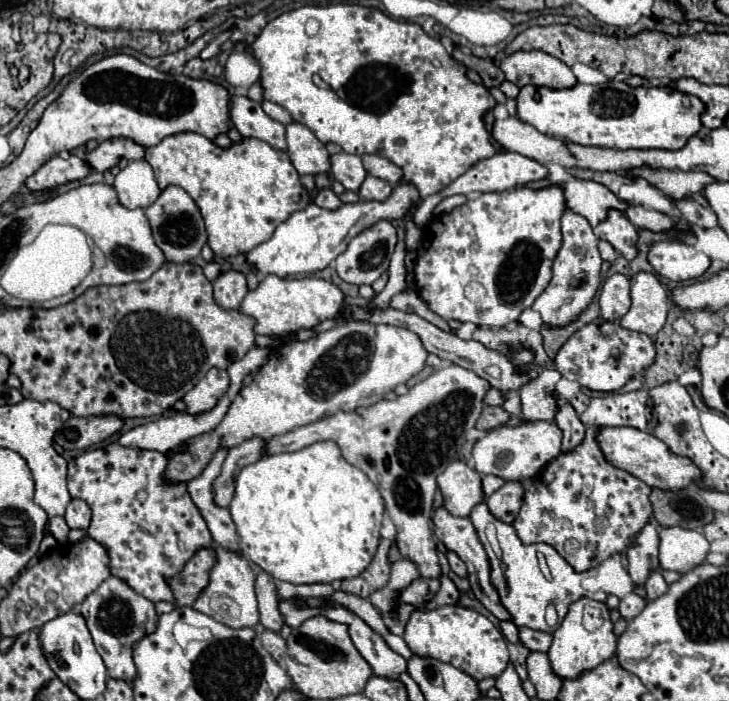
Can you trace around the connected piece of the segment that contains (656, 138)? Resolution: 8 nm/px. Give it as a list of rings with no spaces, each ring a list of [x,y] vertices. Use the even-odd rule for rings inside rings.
[[[609,80],[599,86],[575,84],[569,90],[549,90],[541,88],[541,98],[533,100],[535,88],[525,86],[517,96],[517,114],[523,122],[535,126],[541,134],[555,136],[561,140],[569,140],[581,146],[599,146],[599,148],[615,148],[615,150],[681,150],[691,136],[695,136],[703,124],[701,114],[705,112],[705,104],[697,96],[683,94],[669,86],[629,86],[627,82]]]

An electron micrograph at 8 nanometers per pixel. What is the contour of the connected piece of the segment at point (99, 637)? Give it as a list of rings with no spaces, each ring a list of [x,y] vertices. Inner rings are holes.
[[[109,576],[95,592],[91,592],[81,602],[79,614],[85,618],[87,628],[95,642],[95,650],[99,652],[99,656],[107,666],[107,676],[133,684],[133,680],[137,678],[133,648],[141,638],[155,632],[159,618],[155,612],[155,604],[145,596],[141,596],[139,592],[135,592],[125,580],[117,576]]]

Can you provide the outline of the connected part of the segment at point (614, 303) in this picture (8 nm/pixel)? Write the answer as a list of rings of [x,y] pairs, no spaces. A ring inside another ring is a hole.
[[[613,274],[605,280],[605,284],[601,288],[601,296],[599,296],[601,320],[613,322],[627,314],[627,310],[631,306],[629,288],[631,288],[631,282],[623,274]]]

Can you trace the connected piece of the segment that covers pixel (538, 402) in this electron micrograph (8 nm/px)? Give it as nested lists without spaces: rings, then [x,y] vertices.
[[[549,362],[545,368],[534,368],[539,378],[531,380],[531,384],[525,384],[519,390],[521,396],[521,418],[525,422],[537,422],[537,420],[553,420],[555,416],[555,400],[553,390],[561,374],[553,362]]]

